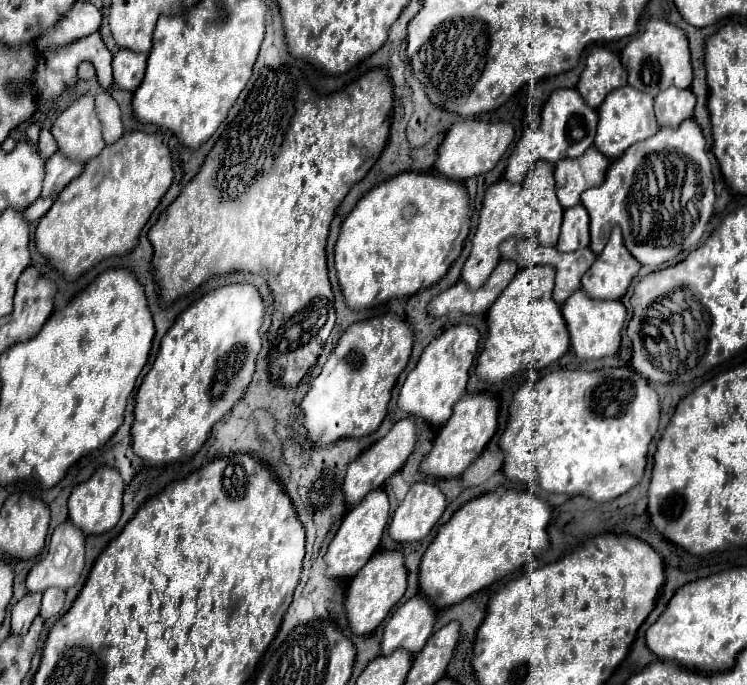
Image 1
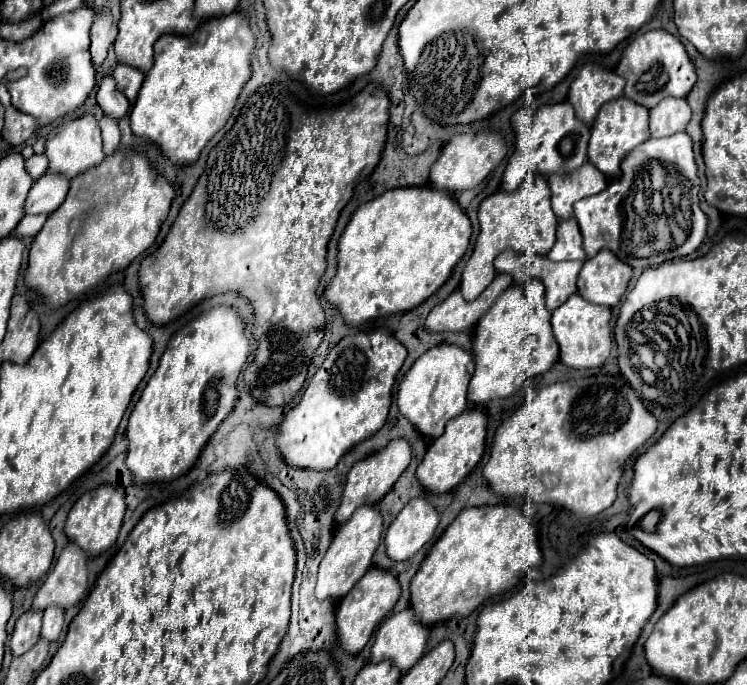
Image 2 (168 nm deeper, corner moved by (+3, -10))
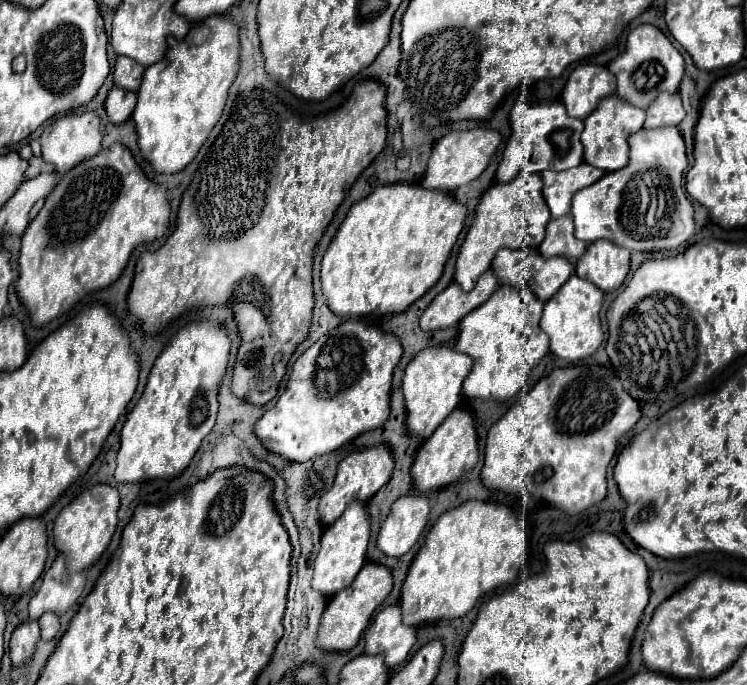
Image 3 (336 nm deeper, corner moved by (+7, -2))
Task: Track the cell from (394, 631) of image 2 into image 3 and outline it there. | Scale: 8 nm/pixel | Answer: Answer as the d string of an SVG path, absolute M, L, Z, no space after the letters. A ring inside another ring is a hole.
M389 605L381 609L373 623L365 631L365 653L383 655L389 669L401 665L411 647L415 645L415 627L409 627L401 621L401 607Z

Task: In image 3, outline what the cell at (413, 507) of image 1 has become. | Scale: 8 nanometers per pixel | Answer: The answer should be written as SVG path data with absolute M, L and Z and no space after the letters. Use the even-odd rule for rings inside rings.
M405 495L397 499L391 513L383 521L377 547L389 557L405 555L419 539L429 519L429 501L421 495Z

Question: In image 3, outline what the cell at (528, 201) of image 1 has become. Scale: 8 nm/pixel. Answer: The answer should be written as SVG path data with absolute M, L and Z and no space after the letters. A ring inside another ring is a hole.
M521 173L511 183L495 183L481 195L475 209L475 219L459 249L455 265L455 283L463 291L471 291L475 287L479 275L491 267L491 261L499 249L527 249L541 245L545 227L551 219L549 207L541 195L541 187L543 181L539 173Z

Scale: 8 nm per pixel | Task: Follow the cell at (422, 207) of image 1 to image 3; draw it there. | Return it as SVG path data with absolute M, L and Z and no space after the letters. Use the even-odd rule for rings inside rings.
M393 183L393 185L377 187L369 197L361 199L359 203L355 203L351 207L351 211L345 217L345 221L341 223L335 239L331 241L329 249L323 255L323 261L321 261L321 283L323 283L323 293L327 297L329 309L335 315L339 315L339 317L363 317L363 315L371 315L371 313L393 315L393 313L405 311L413 301L417 301L421 295L425 295L439 281L439 277L443 273L443 267L445 267L445 261L449 259L449 253L451 253L453 245L457 243L457 237L459 237L459 233L463 229L465 215L467 215L467 209L451 193L445 193L445 191L429 191L429 189L425 189L421 185L413 185L413 183Z

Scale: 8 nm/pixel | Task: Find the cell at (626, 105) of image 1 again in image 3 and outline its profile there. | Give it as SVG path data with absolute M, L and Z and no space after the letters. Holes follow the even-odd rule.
M617 95L605 97L599 107L585 119L585 129L581 135L581 143L585 147L585 161L593 167L599 167L603 171L617 171L629 163L629 135L637 133L643 127L645 111L639 107L633 107L631 103L625 103Z

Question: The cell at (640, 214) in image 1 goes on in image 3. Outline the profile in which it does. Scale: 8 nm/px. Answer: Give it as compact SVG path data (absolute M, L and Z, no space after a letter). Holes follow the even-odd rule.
M677 127L641 129L629 137L629 145L631 145L631 157L629 157L627 167L623 167L621 171L605 173L597 183L593 183L593 185L585 187L585 191L577 191L577 195L573 195L571 215L573 215L573 223L575 223L575 235L577 235L577 239L587 241L587 243L593 243L597 239L609 239L631 251L675 249L683 241L687 241L695 229L693 207L681 185L683 171L687 167L683 137ZM639 185L649 185L651 191L641 191Z

